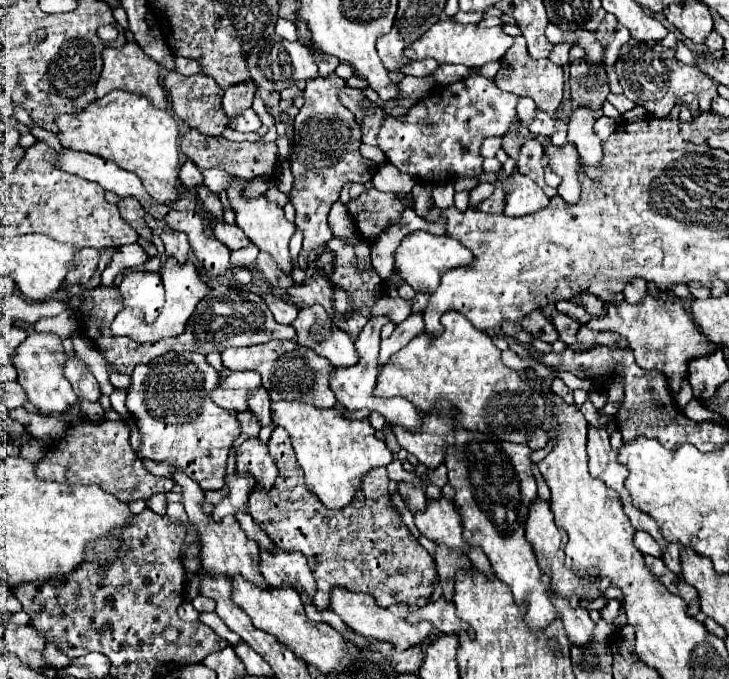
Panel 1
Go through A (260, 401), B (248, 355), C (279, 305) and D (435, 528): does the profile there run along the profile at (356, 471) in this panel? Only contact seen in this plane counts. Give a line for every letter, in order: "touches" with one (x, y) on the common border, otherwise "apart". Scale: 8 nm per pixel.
A: touches (270, 412)
B: touches (305, 401)
C: apart
D: apart

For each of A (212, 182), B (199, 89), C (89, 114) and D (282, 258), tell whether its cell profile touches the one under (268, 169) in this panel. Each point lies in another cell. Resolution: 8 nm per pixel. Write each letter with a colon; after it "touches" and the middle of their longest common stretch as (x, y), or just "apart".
A: touches (218, 168)
B: touches (204, 133)
C: touches (180, 146)
D: touches (241, 178)

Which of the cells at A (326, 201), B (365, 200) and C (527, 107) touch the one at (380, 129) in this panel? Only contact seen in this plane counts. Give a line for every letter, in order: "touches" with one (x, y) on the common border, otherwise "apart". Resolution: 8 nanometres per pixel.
A: touches (360, 131)
B: apart
C: touches (516, 106)

